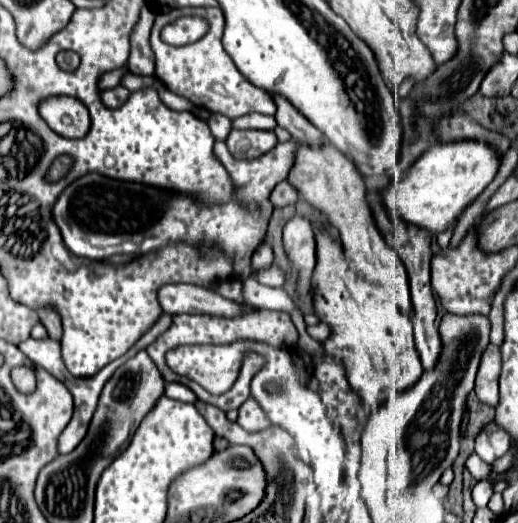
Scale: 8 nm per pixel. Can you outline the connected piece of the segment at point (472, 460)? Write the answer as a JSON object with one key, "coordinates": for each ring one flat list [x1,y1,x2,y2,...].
{"coordinates":[[471,454,469,458,467,458,467,470,473,474,473,478,475,480,485,480,489,474,491,474,491,466,487,464,487,462,483,462,477,454]]}

